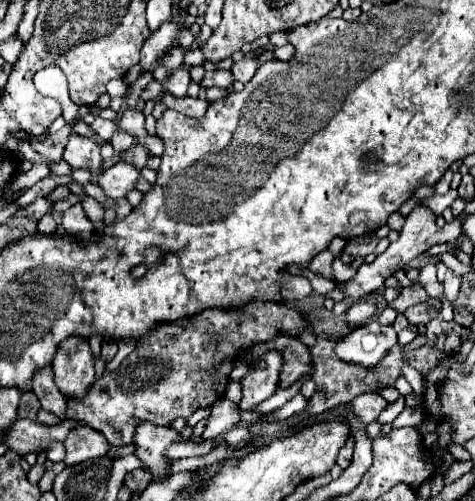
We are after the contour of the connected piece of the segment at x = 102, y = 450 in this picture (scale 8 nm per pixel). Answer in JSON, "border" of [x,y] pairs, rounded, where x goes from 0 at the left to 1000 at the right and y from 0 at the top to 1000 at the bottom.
{"border":[[[166,844],[166,852],[158,852],[158,860],[141,868],[133,888],[141,900],[141,912],[137,912],[141,932],[175,924],[196,912],[213,912],[225,904],[225,892],[229,892],[225,876],[217,876],[208,860],[196,860],[179,844]]]}

